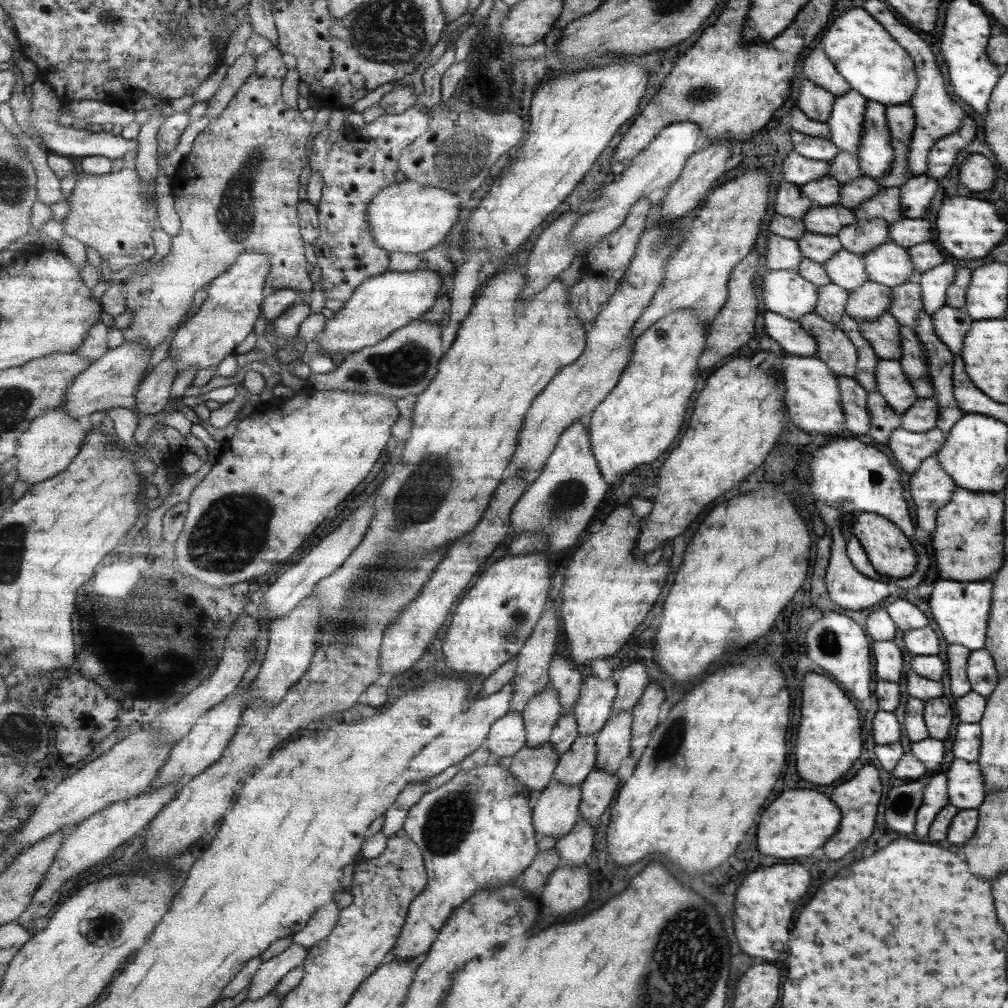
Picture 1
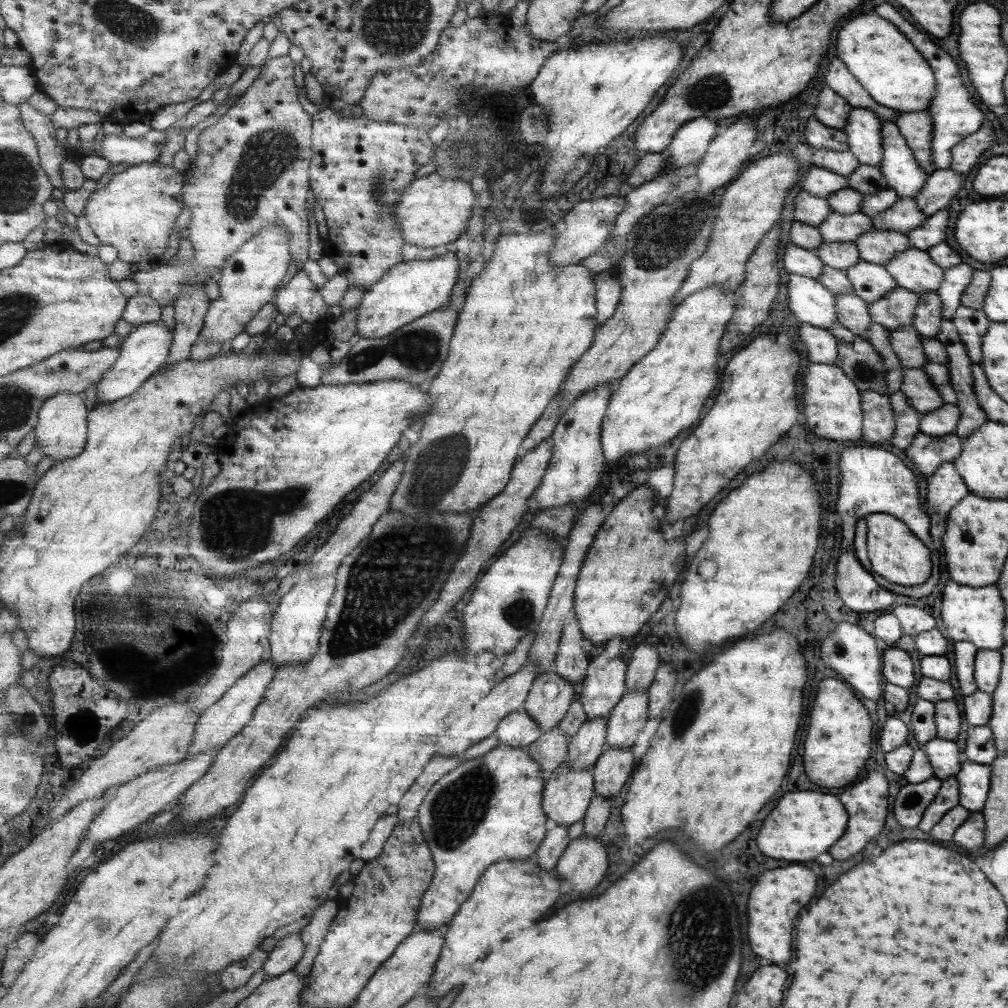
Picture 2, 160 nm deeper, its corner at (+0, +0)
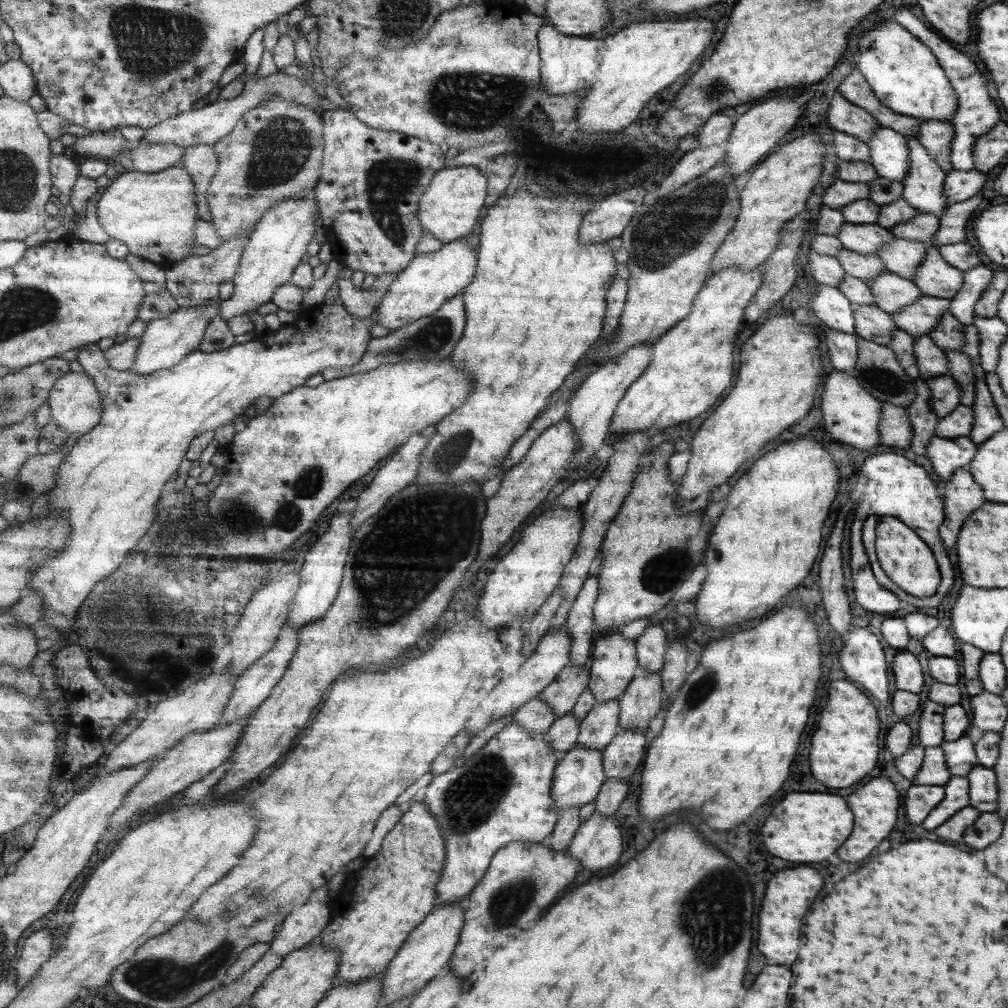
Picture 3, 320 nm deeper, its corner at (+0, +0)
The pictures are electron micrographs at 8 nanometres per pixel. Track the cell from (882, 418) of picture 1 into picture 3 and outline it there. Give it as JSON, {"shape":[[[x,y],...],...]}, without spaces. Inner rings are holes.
{"shape":[[[920,381],[916,389],[916,399],[905,406],[905,410],[913,433],[908,449],[916,455],[923,456],[927,452],[928,440],[934,436],[939,419],[930,407],[930,390],[925,381]]]}

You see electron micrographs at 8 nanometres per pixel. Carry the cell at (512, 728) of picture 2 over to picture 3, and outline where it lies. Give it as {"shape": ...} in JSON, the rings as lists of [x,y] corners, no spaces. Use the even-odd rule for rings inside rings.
{"shape":[[[537,697],[525,702],[512,715],[512,722],[515,721],[515,724],[521,725],[524,729],[542,735],[546,734],[555,719],[551,707]]]}

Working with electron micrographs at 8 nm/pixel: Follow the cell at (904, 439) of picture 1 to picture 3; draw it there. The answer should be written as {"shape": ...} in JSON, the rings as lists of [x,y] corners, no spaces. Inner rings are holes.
{"shape":[[[969,437],[937,438],[928,440],[927,452],[923,455],[929,461],[940,482],[947,482],[958,468],[967,468],[975,457],[977,447]]]}

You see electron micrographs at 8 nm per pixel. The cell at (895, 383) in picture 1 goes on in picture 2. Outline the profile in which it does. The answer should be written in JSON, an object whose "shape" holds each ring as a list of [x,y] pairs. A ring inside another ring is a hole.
{"shape":[[[917,368],[902,370],[902,385],[897,395],[901,397],[905,407],[913,407],[920,415],[933,412],[944,404],[944,399],[931,379],[924,370]]]}

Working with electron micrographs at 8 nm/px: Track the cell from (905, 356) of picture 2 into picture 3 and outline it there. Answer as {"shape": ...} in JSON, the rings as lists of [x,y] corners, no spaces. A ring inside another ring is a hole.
{"shape":[[[929,335],[917,336],[913,345],[919,380],[948,374],[946,352]]]}

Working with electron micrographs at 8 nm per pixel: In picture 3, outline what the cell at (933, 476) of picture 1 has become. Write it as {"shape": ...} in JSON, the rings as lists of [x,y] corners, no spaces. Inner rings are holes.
{"shape":[[[966,468],[955,470],[951,479],[942,484],[944,515],[947,517],[939,528],[940,539],[947,548],[954,548],[965,519],[977,511],[985,500],[981,487],[971,478]]]}

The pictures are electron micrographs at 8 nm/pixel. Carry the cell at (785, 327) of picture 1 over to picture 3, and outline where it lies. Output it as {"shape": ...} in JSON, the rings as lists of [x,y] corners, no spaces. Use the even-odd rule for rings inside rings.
{"shape":[[[825,329],[823,342],[827,346],[829,364],[834,370],[849,373],[856,368],[859,343],[855,334],[845,334],[838,330]]]}

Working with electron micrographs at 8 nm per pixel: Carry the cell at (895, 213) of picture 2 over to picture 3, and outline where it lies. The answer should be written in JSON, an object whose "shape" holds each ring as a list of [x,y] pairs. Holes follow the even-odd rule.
{"shape":[[[918,212],[913,218],[896,224],[890,229],[894,238],[905,238],[923,242],[926,246],[932,246],[934,232],[937,232],[938,218],[933,214]]]}

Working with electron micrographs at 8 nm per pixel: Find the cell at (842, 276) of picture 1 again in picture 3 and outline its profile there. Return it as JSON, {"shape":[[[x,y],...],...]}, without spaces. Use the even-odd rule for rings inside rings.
{"shape":[[[885,270],[867,282],[875,299],[874,305],[890,315],[924,295],[913,281]]]}

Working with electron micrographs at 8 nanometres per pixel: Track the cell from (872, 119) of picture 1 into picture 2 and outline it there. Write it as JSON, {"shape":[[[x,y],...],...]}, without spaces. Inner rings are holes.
{"shape":[[[884,118],[881,120],[884,156],[877,168],[885,177],[889,189],[900,198],[916,198],[926,185],[928,175],[917,164],[912,150],[901,136],[897,125]]]}

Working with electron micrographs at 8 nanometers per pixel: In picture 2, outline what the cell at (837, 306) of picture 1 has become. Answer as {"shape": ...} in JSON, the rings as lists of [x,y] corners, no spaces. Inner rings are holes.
{"shape":[[[837,294],[836,311],[837,323],[857,336],[863,336],[872,323],[868,303],[855,294]]]}

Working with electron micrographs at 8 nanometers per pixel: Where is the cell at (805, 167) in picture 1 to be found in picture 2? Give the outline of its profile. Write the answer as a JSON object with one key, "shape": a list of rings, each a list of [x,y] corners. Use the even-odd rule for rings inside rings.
{"shape":[[[812,165],[802,171],[802,190],[819,198],[829,198],[840,188],[849,187],[846,177]]]}

